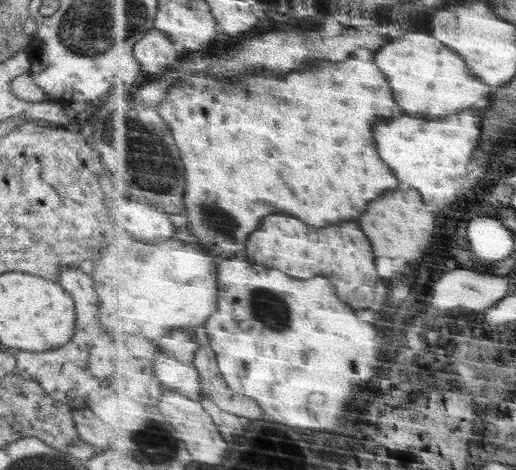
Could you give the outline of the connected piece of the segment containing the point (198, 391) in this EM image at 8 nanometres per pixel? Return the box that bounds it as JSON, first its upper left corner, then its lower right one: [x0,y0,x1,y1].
[152,352,203,401]

